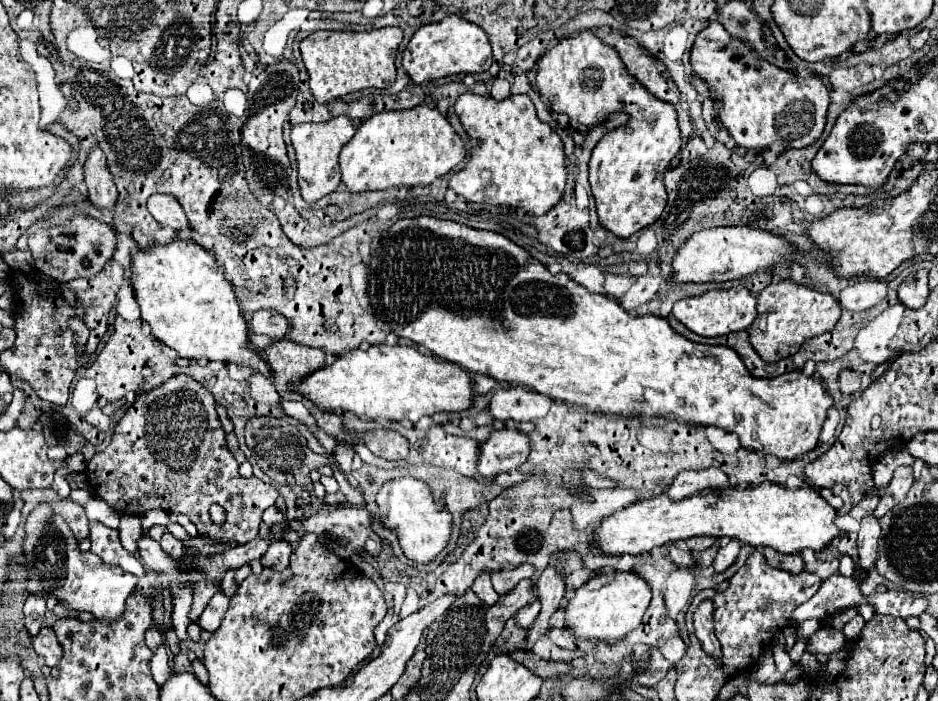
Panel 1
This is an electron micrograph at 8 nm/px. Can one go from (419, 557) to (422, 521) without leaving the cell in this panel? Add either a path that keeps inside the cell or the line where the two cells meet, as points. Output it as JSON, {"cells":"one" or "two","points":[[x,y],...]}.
{"cells":"one","points":[[419,551]]}

